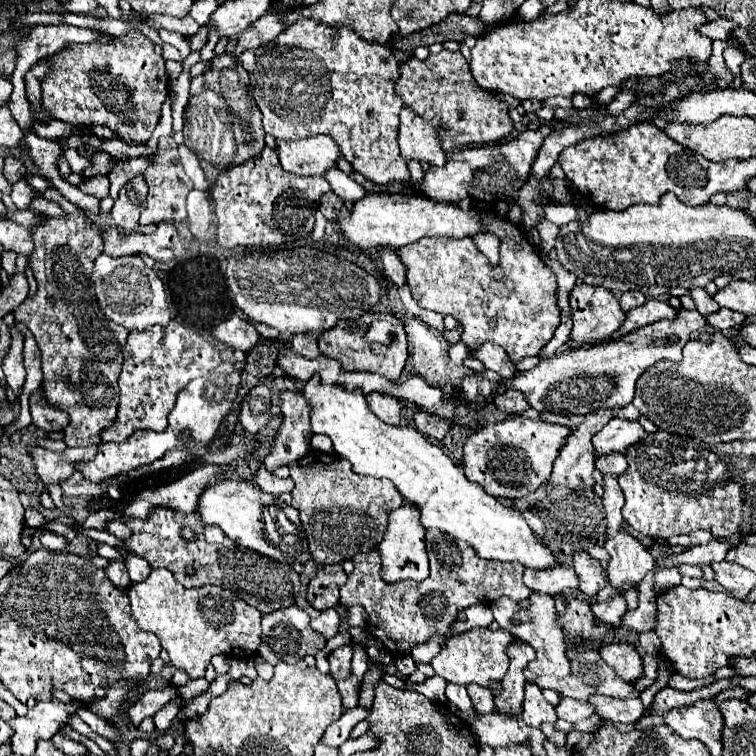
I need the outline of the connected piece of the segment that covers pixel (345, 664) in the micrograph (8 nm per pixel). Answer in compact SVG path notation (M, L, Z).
M350 643L338 647L334 651L334 655L328 659L330 663L330 675L340 681L340 679L346 679L350 675Z

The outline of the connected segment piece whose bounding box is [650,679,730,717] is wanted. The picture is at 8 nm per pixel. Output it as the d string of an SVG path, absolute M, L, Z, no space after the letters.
M720 679L720 681L714 681L706 687L698 687L694 691L678 691L678 689L670 689L670 687L664 687L662 691L658 691L650 703L650 715L660 715L664 717L670 709L674 707L688 707L688 705L694 705L696 701L702 701L702 699L708 699L708 697L714 697L716 693L720 693L722 689L730 687L728 679Z

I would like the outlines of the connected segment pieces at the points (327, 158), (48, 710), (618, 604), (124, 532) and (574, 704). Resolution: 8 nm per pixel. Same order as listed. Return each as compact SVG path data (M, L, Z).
M316 135L300 141L276 141L278 157L286 171L296 175L326 175L342 157L338 143L330 135Z
M58 699L54 701L38 701L24 717L14 717L10 721L14 729L14 737L10 741L12 753L16 755L34 755L38 739L52 739L52 735L60 729L62 723L68 723L68 717L74 715L76 707L82 703L60 703Z
M622 593L614 595L606 603L594 603L592 611L600 621L610 623L610 625L620 625L620 617L626 611L626 599L622 597Z
M112 519L112 521L106 521L106 529L112 533L112 535L116 535L118 539L128 539L130 537L130 529L124 525L124 523L120 523L118 519Z
M564 697L558 707L556 707L556 715L560 719L566 719L566 721L580 721L588 715L596 713L596 709L592 707L592 703L588 701L578 701L578 699L570 699L570 697Z

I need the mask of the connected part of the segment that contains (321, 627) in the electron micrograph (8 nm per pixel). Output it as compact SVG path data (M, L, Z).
M336 609L322 611L320 617L312 619L312 627L314 627L316 631L320 631L326 639L330 639L330 637L336 635L336 631L338 631L338 623L340 623L340 619L338 619L338 611L336 611Z

